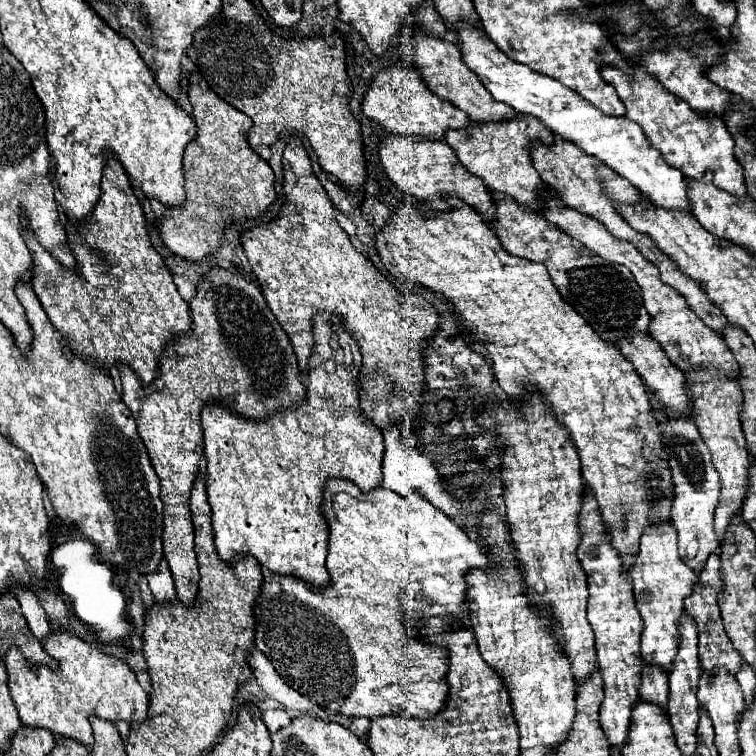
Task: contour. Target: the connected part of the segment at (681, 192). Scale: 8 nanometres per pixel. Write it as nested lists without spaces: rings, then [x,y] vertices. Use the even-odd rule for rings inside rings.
[[[467,22],[459,24],[459,36],[461,36],[459,52],[465,64],[479,76],[479,80],[485,84],[485,88],[491,92],[495,100],[509,104],[521,114],[531,114],[533,118],[543,122],[553,134],[573,142],[581,152],[603,160],[605,166],[615,170],[621,178],[629,180],[655,206],[675,212],[691,212],[685,176],[661,158],[659,150],[655,150],[647,142],[643,130],[635,122],[627,118],[607,116],[593,108],[577,92],[559,84],[555,78],[543,76],[523,64],[513,62],[489,40],[485,32],[479,32]]]

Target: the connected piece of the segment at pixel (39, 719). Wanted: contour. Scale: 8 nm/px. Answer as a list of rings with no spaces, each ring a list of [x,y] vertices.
[[[55,632],[47,636],[45,650],[59,662],[57,672],[45,666],[29,668],[17,648],[11,648],[5,656],[9,692],[19,710],[23,726],[45,728],[57,738],[73,738],[91,748],[93,730],[89,724],[89,716],[95,714],[113,724],[133,722],[131,726],[141,724],[147,718],[149,696],[143,692],[135,674],[125,662],[99,652],[95,646],[83,642],[71,632]]]

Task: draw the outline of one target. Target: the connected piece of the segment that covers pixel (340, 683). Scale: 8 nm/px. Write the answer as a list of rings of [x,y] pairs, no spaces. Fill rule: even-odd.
[[[329,480],[323,514],[329,522],[327,570],[333,584],[329,588],[313,588],[301,580],[265,572],[263,592],[257,600],[259,604],[255,604],[257,648],[293,690],[321,708],[349,718],[365,716],[369,720],[377,716],[437,716],[449,696],[447,652],[423,640],[419,628],[429,618],[465,620],[469,616],[465,578],[475,568],[491,572],[493,566],[487,554],[447,514],[419,494],[405,498],[385,488],[363,494],[349,480]],[[401,594],[411,600],[405,604]]]

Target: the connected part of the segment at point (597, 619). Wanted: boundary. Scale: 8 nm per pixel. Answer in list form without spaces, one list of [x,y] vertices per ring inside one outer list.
[[[585,490],[585,500],[579,516],[581,524],[581,544],[579,544],[579,562],[587,572],[589,582],[589,604],[587,604],[587,620],[595,634],[595,650],[597,650],[597,664],[603,678],[605,698],[599,710],[599,722],[607,736],[607,742],[613,750],[621,750],[631,722],[631,712],[639,702],[641,690],[641,670],[643,660],[639,652],[639,640],[643,630],[643,620],[635,608],[633,600],[633,586],[629,576],[623,572],[619,552],[611,548],[609,538],[605,536],[605,528],[601,524],[601,516],[597,510],[595,500]]]

